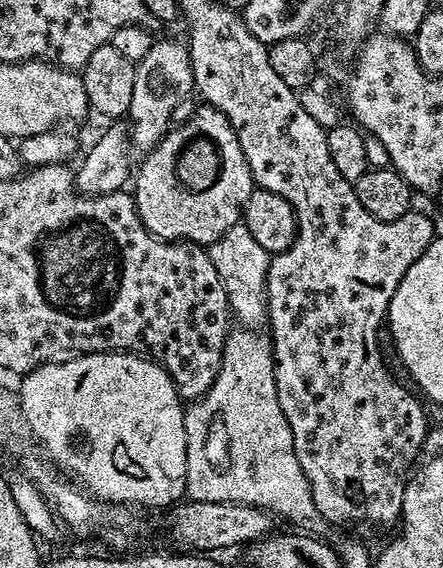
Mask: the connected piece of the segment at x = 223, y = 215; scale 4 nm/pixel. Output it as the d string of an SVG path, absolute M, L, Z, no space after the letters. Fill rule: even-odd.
M208 104L198 105L189 120L168 130L160 144L140 161L141 167L135 170L135 201L143 224L155 237L166 242L195 242L208 247L209 243L219 240L227 228L242 221L247 196L251 196L255 183L243 148L235 136L235 128L231 128L221 110Z

